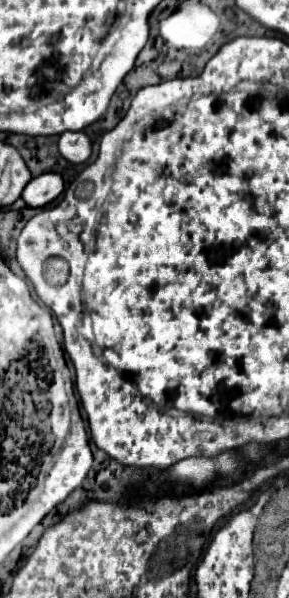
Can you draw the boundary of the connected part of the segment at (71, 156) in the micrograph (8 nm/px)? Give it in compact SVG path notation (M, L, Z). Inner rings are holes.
M65 132L59 138L59 152L73 164L81 164L91 156L91 140L85 132Z

